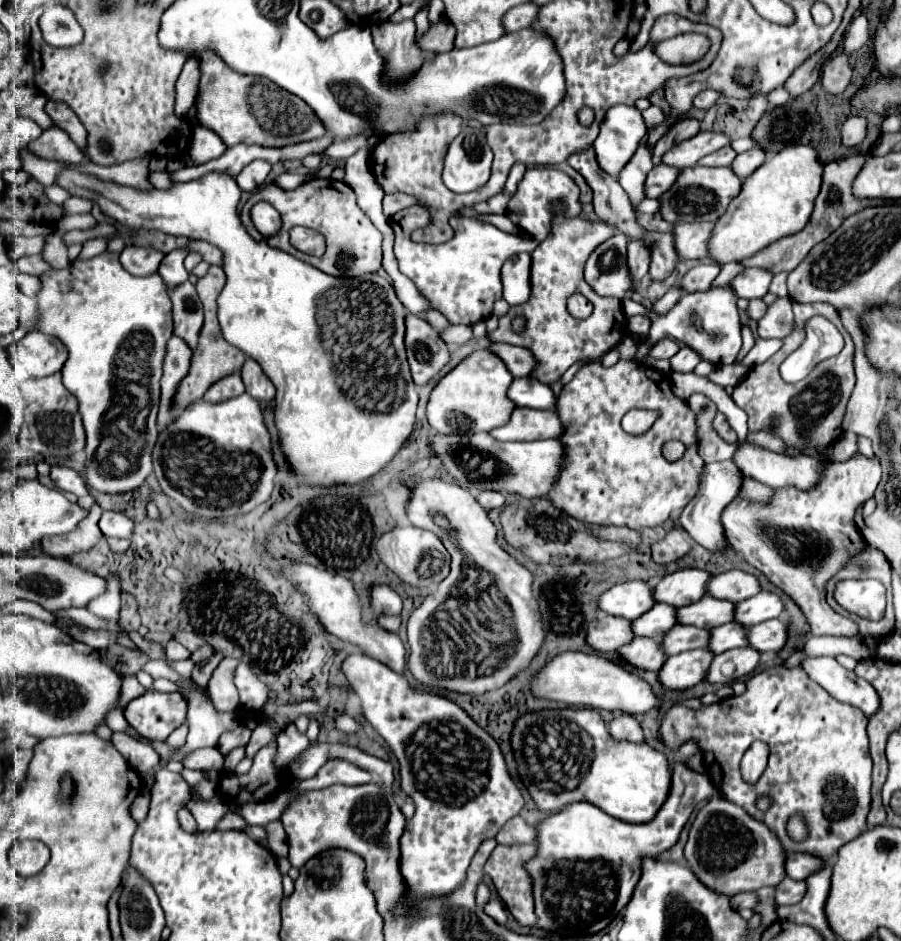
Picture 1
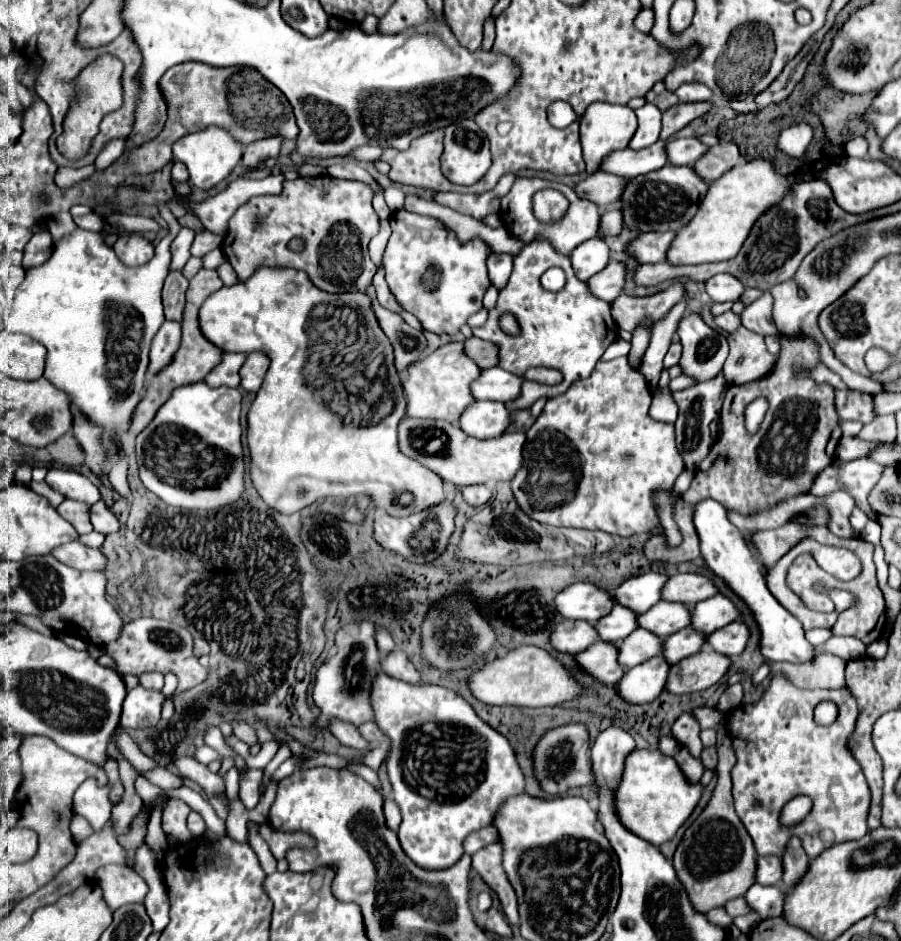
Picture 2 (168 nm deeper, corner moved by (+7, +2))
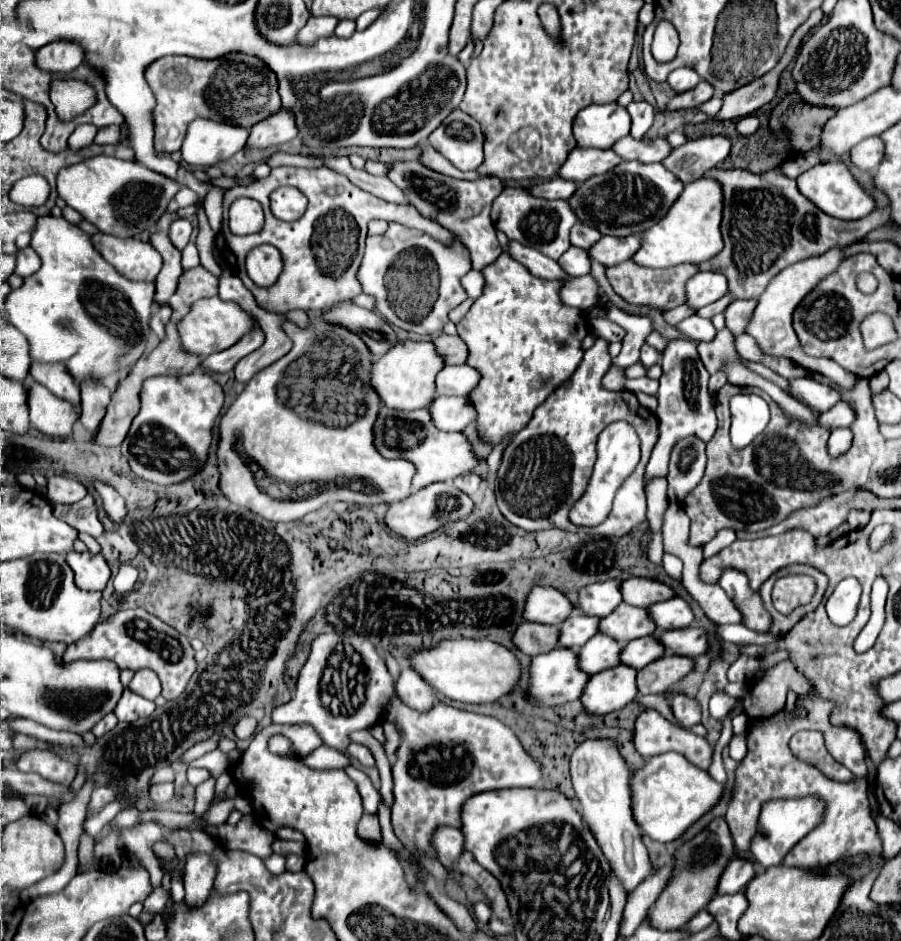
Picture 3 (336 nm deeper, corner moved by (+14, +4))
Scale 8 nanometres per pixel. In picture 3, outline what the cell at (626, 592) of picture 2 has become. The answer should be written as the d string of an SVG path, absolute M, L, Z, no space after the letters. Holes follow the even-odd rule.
M621 581L587 585L579 589L579 595L573 601L573 607L583 615L605 617L605 613L611 613L621 603L621 591L617 589L617 585L621 585Z

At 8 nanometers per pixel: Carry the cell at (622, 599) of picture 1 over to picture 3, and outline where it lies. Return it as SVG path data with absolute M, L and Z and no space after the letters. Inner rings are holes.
M533 587L525 599L523 621L559 625L573 611L571 601L553 587Z

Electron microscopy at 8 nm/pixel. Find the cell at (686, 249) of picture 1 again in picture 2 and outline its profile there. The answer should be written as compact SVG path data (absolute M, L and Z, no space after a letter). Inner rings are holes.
M642 233L634 243L630 243L630 253L640 261L640 263L664 263L666 253L670 249L670 243L674 241L676 233Z

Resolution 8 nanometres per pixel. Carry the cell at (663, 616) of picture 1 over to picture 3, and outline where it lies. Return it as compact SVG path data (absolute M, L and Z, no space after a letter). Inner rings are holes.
M571 613L561 625L559 625L559 647L565 649L579 649L589 637L597 635L597 621L599 617L581 617L581 613Z

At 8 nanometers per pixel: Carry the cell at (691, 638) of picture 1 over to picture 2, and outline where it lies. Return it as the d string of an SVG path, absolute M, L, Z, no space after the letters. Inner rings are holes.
M636 629L624 643L618 645L620 649L620 663L624 667L636 667L650 657L662 655L664 651L664 639L648 629Z

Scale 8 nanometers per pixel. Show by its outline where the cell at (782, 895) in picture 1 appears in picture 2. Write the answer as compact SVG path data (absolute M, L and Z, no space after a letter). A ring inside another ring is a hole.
M756 883L754 887L748 889L744 895L748 905L762 917L778 917L784 911L784 901L786 901L786 891L776 887L776 885L760 885Z

